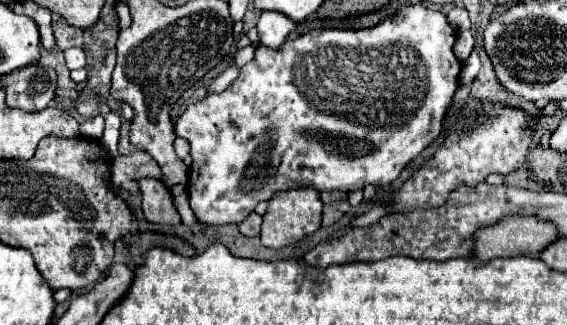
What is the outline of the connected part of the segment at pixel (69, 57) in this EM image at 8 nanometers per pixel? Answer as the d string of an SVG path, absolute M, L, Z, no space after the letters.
M77 47L67 49L65 51L65 61L67 61L69 69L81 69L81 67L85 67L85 53L83 53L83 49L77 49Z

